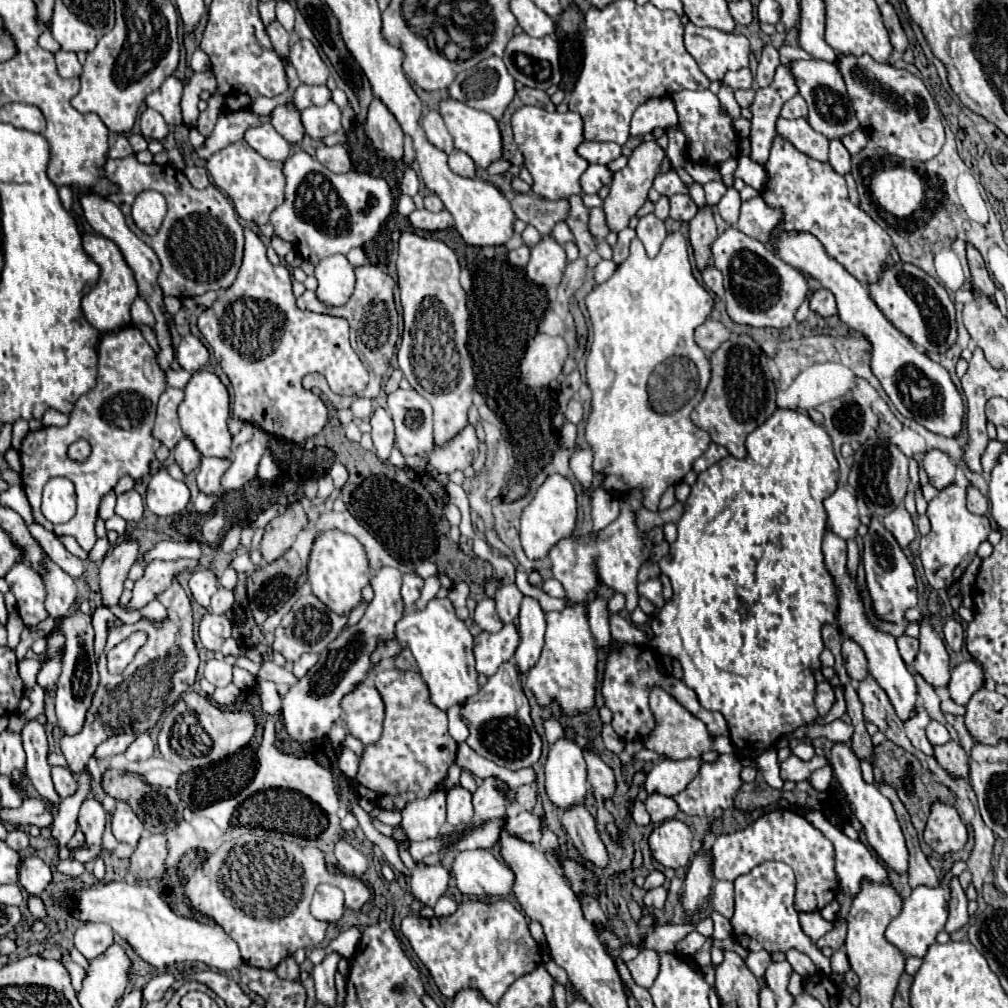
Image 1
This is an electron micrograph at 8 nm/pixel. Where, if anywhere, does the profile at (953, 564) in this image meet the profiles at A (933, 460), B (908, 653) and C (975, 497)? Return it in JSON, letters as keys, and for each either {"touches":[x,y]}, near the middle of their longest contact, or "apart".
{"A":{"touches":[945,486]},"B":"apart","C":{"touches":[968,509]}}

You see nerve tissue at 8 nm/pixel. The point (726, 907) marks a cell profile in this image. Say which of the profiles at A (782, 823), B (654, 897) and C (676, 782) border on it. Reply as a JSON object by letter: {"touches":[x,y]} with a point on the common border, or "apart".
{"A":{"touches":[724,880]},"B":"apart","C":"apart"}

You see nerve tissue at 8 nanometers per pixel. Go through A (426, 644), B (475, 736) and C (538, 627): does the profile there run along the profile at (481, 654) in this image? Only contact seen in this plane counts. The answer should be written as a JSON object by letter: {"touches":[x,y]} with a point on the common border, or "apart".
{"A":{"touches":[474,657]},"B":{"touches":[500,665]},"C":{"touches":[518,641]}}

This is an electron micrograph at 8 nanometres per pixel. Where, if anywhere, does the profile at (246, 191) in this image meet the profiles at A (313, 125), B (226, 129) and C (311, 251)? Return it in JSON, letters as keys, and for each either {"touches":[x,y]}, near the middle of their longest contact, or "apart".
{"A":"apart","B":{"touches":[221,149]},"C":{"touches":[284,193]}}

